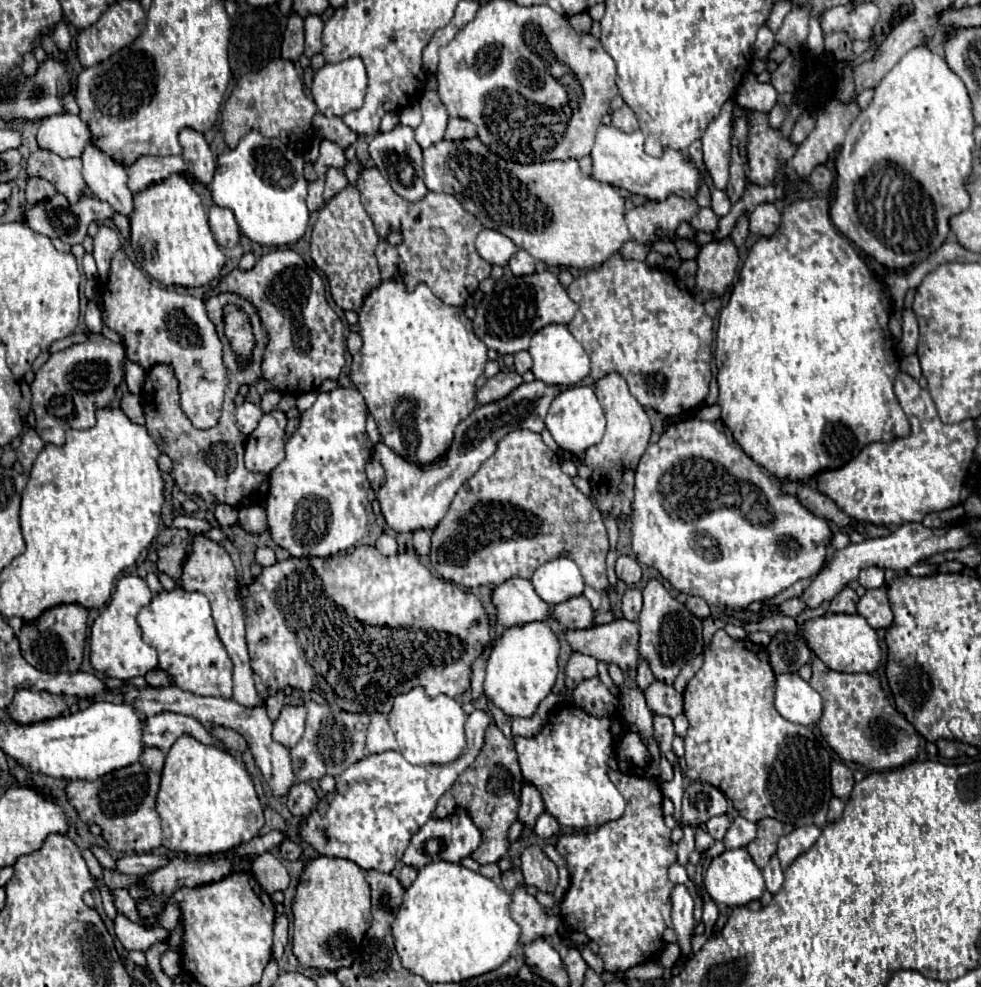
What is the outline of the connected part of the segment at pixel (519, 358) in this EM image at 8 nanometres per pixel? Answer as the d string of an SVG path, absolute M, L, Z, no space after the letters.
M520 351L520 353L516 353L514 355L514 367L516 367L516 373L524 373L524 371L528 371L530 367L532 367L532 357L530 357L530 353L528 351Z

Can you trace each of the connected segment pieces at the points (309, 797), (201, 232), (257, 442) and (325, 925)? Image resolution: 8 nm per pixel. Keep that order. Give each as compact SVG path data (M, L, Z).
M300 783L300 785L294 785L288 793L288 809L292 815L296 817L306 817L310 815L310 811L314 809L316 805L316 793L314 789L308 785L308 783Z
M180 175L136 193L136 213L130 217L130 243L142 269L162 285L206 287L222 275L226 265L226 257L208 227L200 195Z
M272 411L264 415L246 443L246 467L258 473L270 473L282 459L286 447L286 415Z
M316 857L302 871L292 905L294 955L304 967L336 971L354 961L354 953L370 925L370 887L364 871L348 859Z

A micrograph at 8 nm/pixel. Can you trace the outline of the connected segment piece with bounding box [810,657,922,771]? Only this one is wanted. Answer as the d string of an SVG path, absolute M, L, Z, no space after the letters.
M812 657L810 685L824 699L824 713L818 729L824 741L846 763L858 763L868 771L894 769L910 763L922 751L916 727L884 695L882 685L868 673L838 673L828 669L818 657Z

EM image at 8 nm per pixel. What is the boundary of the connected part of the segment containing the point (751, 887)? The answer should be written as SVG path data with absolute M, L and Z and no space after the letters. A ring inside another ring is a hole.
M732 849L732 851L724 851L722 855L712 859L712 863L704 875L704 887L716 903L728 905L728 907L738 907L738 905L748 905L750 901L762 897L764 879L746 849Z

